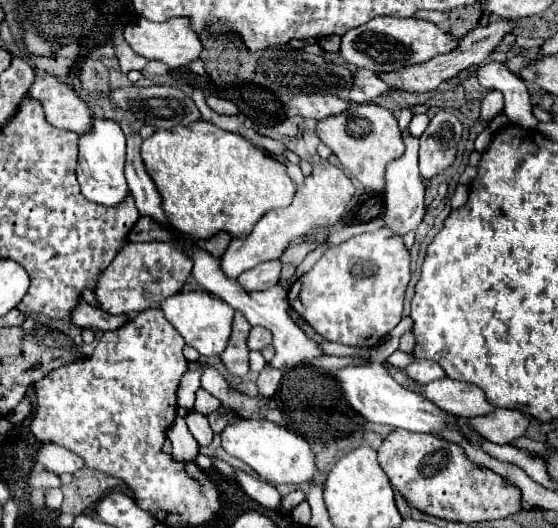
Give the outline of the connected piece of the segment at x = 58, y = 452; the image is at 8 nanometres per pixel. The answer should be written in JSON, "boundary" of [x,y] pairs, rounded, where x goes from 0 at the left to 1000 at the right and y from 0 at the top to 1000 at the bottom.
{"boundary":[[[81,839],[66,858],[66,873],[84,892],[95,892],[102,900],[134,896],[152,884],[152,873],[145,866],[138,866],[134,858],[127,858],[124,850],[116,850],[113,843],[102,843],[102,839]]]}

